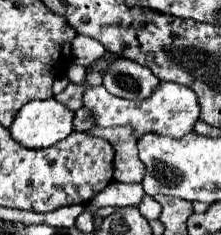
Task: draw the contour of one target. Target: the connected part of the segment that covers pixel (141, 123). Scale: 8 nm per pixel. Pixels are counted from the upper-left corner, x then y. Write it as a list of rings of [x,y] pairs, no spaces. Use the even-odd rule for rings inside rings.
[[[162,82],[158,86],[158,90],[146,100],[118,98],[118,96],[106,92],[102,86],[86,88],[84,106],[96,116],[98,126],[124,126],[124,124],[130,124],[138,138],[146,132],[158,132],[158,134],[164,134],[164,136],[182,138],[184,134],[192,132],[192,128],[194,128],[194,124],[200,116],[200,106],[198,106],[198,100],[196,100],[194,92],[186,86],[176,84],[176,82]]]

